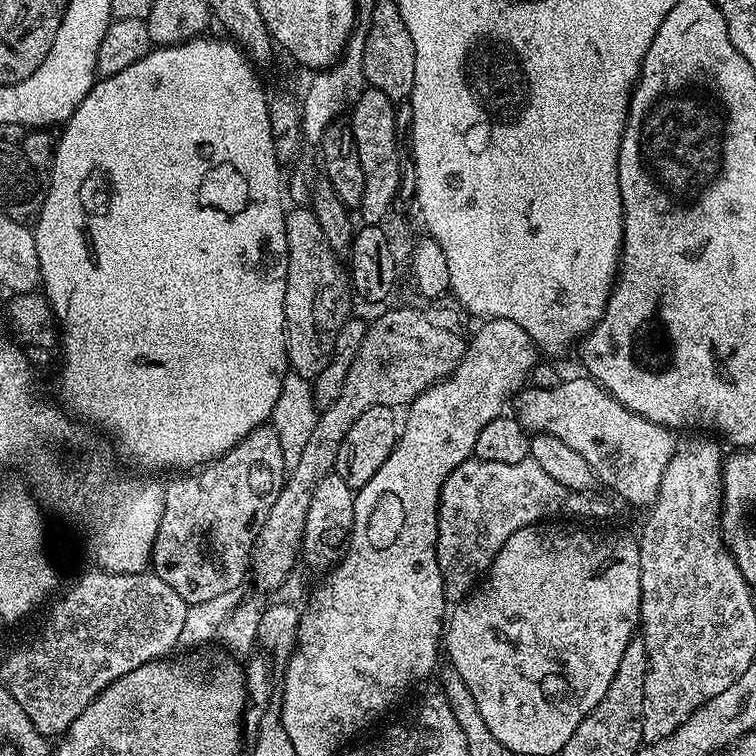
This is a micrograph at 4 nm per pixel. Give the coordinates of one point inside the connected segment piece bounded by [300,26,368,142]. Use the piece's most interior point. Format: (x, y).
(334, 90)

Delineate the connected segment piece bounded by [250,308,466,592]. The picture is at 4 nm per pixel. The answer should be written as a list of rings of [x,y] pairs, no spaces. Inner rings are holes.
[[[392,308],[384,312],[375,321],[369,323],[366,334],[362,338],[362,346],[358,346],[358,354],[354,354],[354,363],[350,365],[350,371],[346,374],[346,383],[342,385],[342,394],[334,398],[329,408],[323,409],[316,417],[316,425],[311,431],[311,437],[303,449],[301,458],[296,467],[290,470],[284,481],[278,498],[274,498],[274,506],[270,508],[266,522],[255,539],[252,547],[252,562],[250,572],[252,579],[262,588],[270,592],[278,589],[288,575],[295,569],[296,558],[299,559],[303,547],[306,524],[306,513],[310,510],[310,500],[314,495],[315,487],[322,478],[326,478],[334,472],[338,449],[342,447],[342,438],[350,434],[350,426],[370,410],[370,406],[390,406],[397,410],[411,405],[430,386],[434,386],[439,380],[445,380],[450,373],[462,362],[466,347],[465,337],[451,332],[448,328],[439,328],[432,320],[427,320],[416,308]]]

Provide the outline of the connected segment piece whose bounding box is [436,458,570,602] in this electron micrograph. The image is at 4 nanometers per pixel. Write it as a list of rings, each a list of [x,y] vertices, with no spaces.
[[[475,458],[462,462],[446,478],[440,491],[440,509],[438,514],[438,534],[436,535],[436,557],[442,574],[444,598],[448,602],[459,602],[477,587],[478,581],[487,576],[488,568],[494,562],[498,550],[514,534],[514,530],[522,530],[531,524],[547,521],[567,500],[570,499],[568,489],[558,486],[550,474],[545,474],[542,466],[531,458],[522,462],[507,464],[506,462],[486,462]]]

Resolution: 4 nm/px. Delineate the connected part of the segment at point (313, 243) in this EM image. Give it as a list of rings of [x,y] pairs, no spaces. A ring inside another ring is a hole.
[[[293,207],[285,215],[284,221],[288,247],[288,273],[284,299],[284,332],[288,335],[286,338],[288,362],[293,373],[313,381],[318,374],[322,374],[322,370],[326,370],[326,362],[332,357],[334,350],[334,338],[342,330],[345,322],[350,319],[351,312],[348,311],[352,308],[354,292],[350,287],[350,276],[345,265],[336,262],[335,256],[337,255],[330,246],[330,242],[326,242],[326,234],[322,234],[322,226],[311,207]]]

